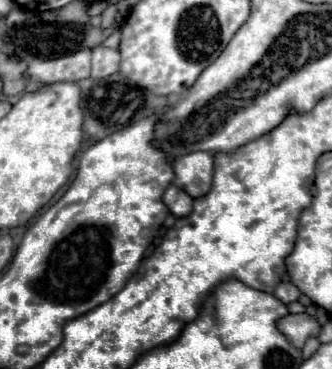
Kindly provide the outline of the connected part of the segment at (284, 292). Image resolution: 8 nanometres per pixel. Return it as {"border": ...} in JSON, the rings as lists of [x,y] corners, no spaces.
{"border":[[[281,282],[277,288],[275,288],[275,298],[279,298],[281,302],[285,302],[285,304],[289,304],[289,302],[295,302],[299,296],[301,296],[301,292],[291,284],[291,282]]]}

